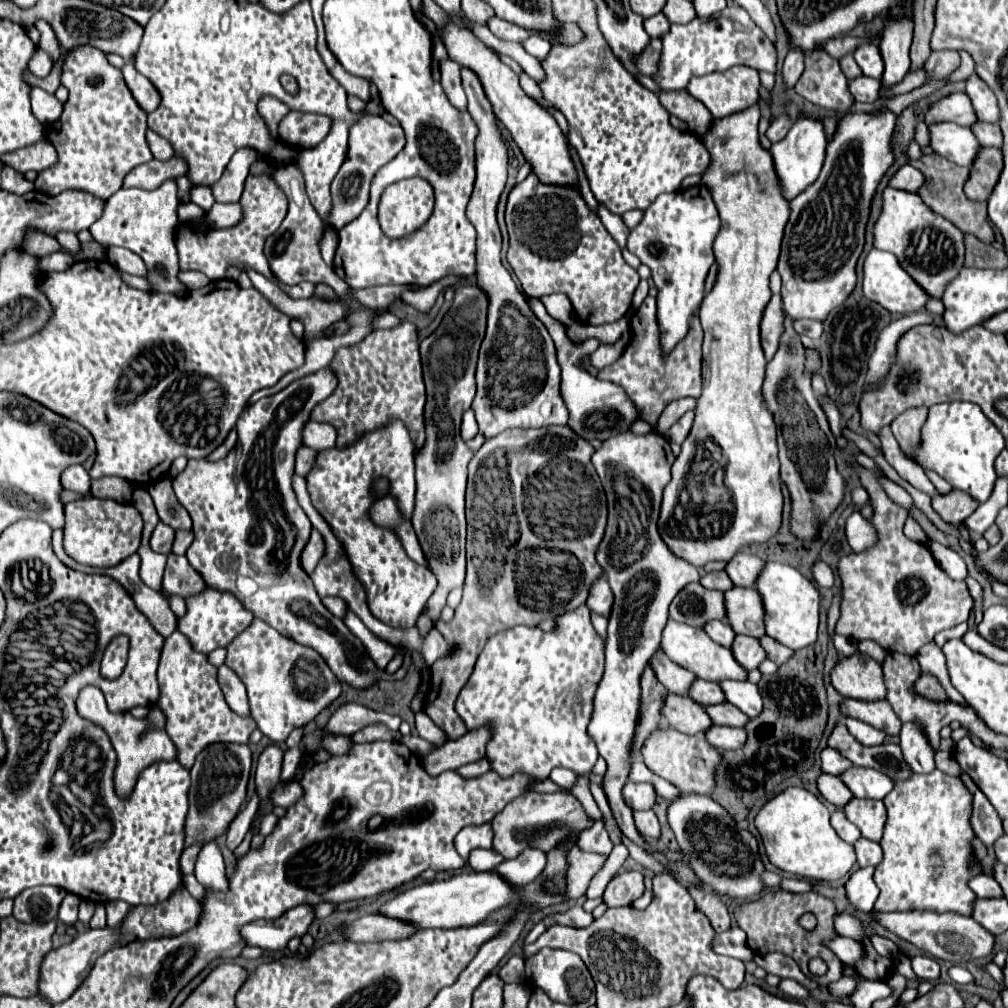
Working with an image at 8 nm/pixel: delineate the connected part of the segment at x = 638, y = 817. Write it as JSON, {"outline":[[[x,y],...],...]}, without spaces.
{"outline":[[[653,810],[635,812],[633,818],[635,818],[635,824],[637,824],[637,830],[639,830],[643,836],[649,836],[649,838],[659,840],[659,836],[661,836],[661,826],[659,826],[659,820],[657,820],[657,816],[655,816]]]}

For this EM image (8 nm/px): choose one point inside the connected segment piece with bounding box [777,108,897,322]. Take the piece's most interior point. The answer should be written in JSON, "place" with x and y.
{"place":[824,237]}

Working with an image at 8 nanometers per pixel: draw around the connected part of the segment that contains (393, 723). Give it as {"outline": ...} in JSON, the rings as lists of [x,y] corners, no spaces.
{"outline":[[[349,702],[349,704],[343,704],[343,706],[337,708],[337,712],[327,722],[325,730],[333,732],[333,734],[337,732],[337,734],[349,734],[351,736],[351,734],[363,730],[365,726],[377,724],[377,722],[383,722],[389,730],[397,732],[399,724],[401,724],[401,718],[399,716],[391,716],[387,712],[375,712],[375,710],[365,708],[361,704]]]}

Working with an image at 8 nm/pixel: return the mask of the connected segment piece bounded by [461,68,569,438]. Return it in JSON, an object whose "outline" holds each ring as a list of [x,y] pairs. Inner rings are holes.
{"outline":[[[461,68],[463,88],[469,98],[469,114],[479,134],[475,140],[477,180],[467,206],[467,216],[477,230],[477,286],[489,300],[487,334],[481,342],[477,364],[477,396],[473,410],[479,432],[493,438],[511,428],[541,428],[551,424],[567,424],[569,410],[561,396],[561,368],[555,358],[555,344],[545,324],[533,314],[525,296],[519,292],[511,274],[501,264],[501,232],[497,224],[497,202],[507,182],[509,146],[501,136],[493,106],[485,96],[479,76],[471,68]]]}

